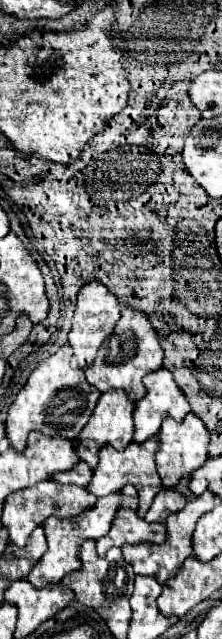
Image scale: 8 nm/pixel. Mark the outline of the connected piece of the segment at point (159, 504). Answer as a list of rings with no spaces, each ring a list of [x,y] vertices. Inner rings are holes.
[[[171,487],[169,491],[161,489],[153,501],[153,505],[149,507],[145,521],[165,521],[165,517],[173,511],[181,511],[187,503],[187,495],[183,495],[181,491],[177,491],[175,487]]]

